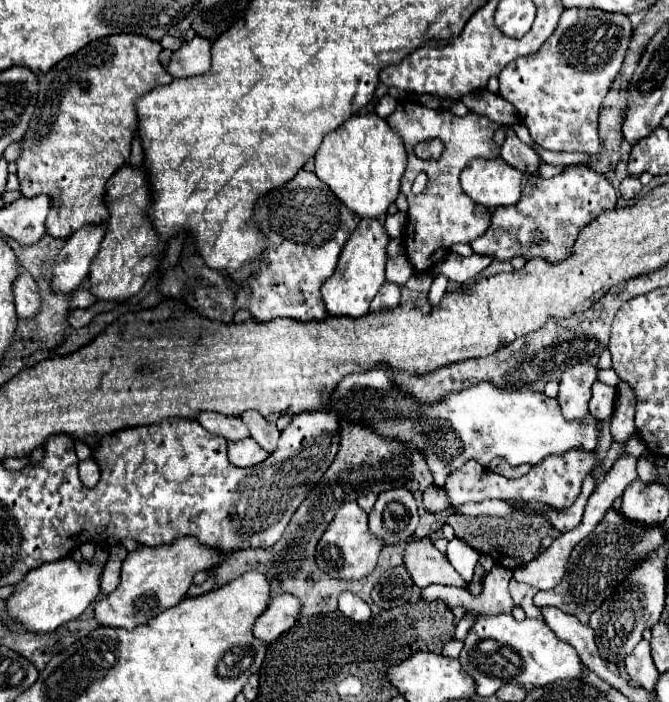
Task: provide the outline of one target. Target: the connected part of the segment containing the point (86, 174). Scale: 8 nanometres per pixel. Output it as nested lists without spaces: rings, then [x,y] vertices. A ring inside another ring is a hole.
[[[109,35],[85,45],[75,55],[65,57],[45,75],[39,75],[37,107],[31,121],[37,129],[27,129],[21,139],[21,153],[17,157],[17,177],[23,197],[49,195],[53,215],[47,217],[47,235],[53,239],[67,239],[85,225],[101,225],[105,221],[105,207],[101,207],[101,191],[105,183],[125,165],[135,135],[135,99],[153,87],[167,85],[173,77],[159,63],[161,45],[143,35]]]

